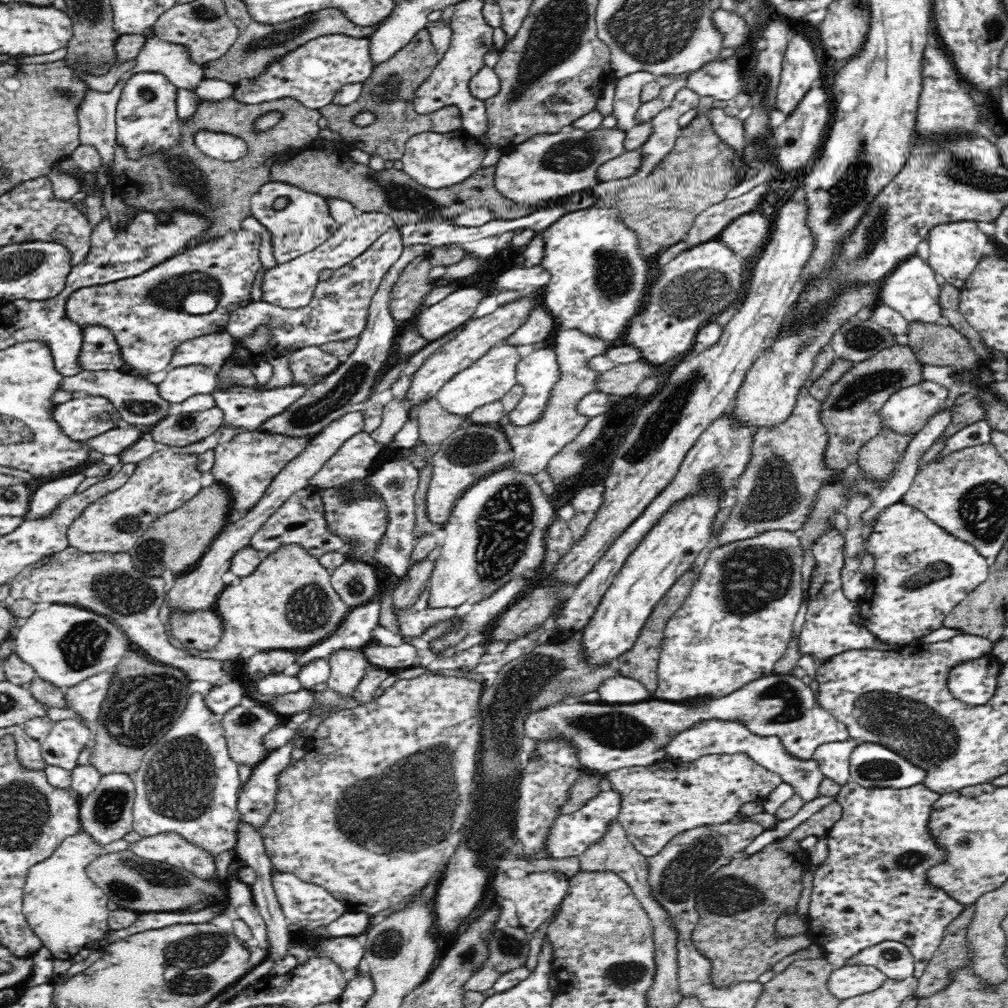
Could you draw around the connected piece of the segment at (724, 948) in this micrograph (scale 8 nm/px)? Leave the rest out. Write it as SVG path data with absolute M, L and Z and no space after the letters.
M836 801L830 802L828 806L824 806L822 810L819 810L818 812L816 812L816 814L813 814L806 822L803 822L802 824L800 824L800 826L798 826L798 828L795 828L790 834L788 834L788 836L785 836L778 841L774 841L773 843L768 844L768 846L764 846L762 850L756 852L755 854L736 854L730 864L716 870L715 874L708 876L708 878L703 882L700 889L693 893L696 903L695 909L699 912L699 921L696 923L695 929L693 930L692 940L693 943L696 945L696 948L700 952L702 952L704 956L707 956L714 964L711 970L711 979L716 986L731 986L732 984L740 982L758 981L759 976L762 976L762 974L764 974L765 972L772 970L773 966L777 962L780 962L780 960L786 958L786 956L790 956L790 954L793 955L795 952L798 952L798 950L804 950L804 948L810 949L806 954L806 959L814 960L825 958L825 952L819 944L816 944L814 941L808 939L805 936L779 936L779 934L777 934L776 932L775 924L782 915L793 915L794 913L796 913L796 904L798 904L798 900L803 890L802 877L807 871L810 870L811 864L806 863L806 858L808 858L808 856L806 856L807 852L800 847L800 841L804 840L804 838L806 838L807 836L826 835L830 828L834 826L834 823L840 820L842 813L843 808L840 806L840 803Z

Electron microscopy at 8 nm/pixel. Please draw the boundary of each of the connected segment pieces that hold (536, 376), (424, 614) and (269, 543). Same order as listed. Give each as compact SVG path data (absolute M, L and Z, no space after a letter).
M551 345L535 349L517 364L518 383L524 390L523 399L510 412L510 424L527 427L538 422L549 405L552 390L562 378L557 354Z
M424 589L411 609L395 612L401 622L403 636L420 636L428 626L448 620L456 615L456 608L428 608L429 589Z
M311 485L296 491L288 500L266 520L266 523L252 536L249 546L260 554L269 555L282 545L297 544L312 557L319 559L331 552L347 553L345 542L330 529L324 515L324 503L320 497L320 489Z

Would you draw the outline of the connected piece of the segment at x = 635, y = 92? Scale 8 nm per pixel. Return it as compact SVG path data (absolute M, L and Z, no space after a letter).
M644 70L618 77L619 81L617 82L617 85L614 86L616 96L613 96L613 113L616 115L616 118L618 118L617 128L627 131L630 130L632 126L637 125L636 113L641 105L640 94L644 86L646 86L648 82L654 81L654 78L655 75Z

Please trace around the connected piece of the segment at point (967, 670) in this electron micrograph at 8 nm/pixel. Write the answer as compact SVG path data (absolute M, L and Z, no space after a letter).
M993 655L981 656L955 666L949 674L947 686L958 702L984 704L995 695L998 678L1004 664Z

